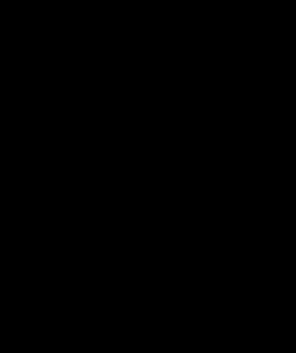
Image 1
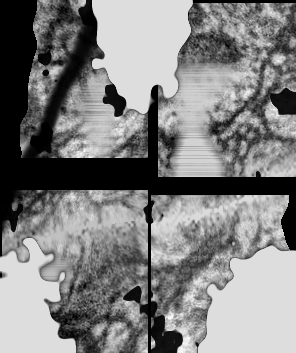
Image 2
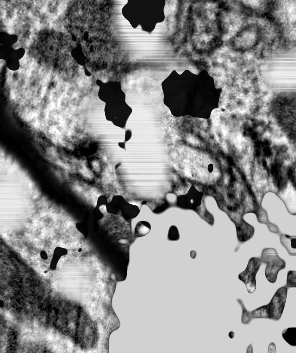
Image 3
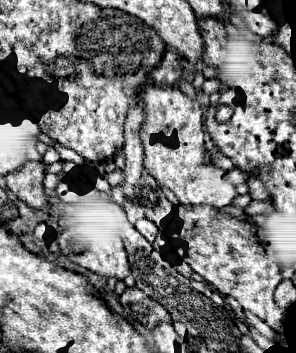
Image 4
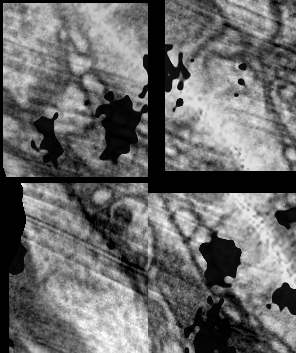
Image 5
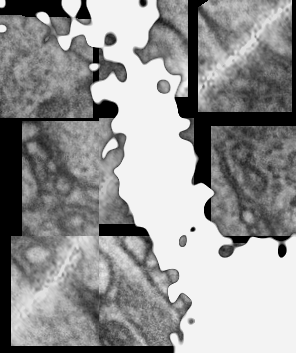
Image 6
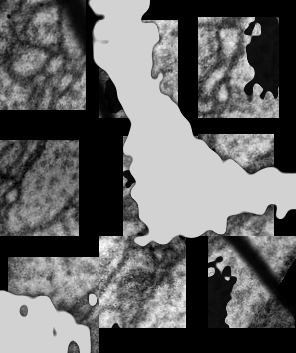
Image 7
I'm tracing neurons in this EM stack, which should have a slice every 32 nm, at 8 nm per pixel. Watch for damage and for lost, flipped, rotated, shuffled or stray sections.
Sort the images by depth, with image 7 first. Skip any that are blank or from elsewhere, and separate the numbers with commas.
7, 6, 5, 4, 3, 2

